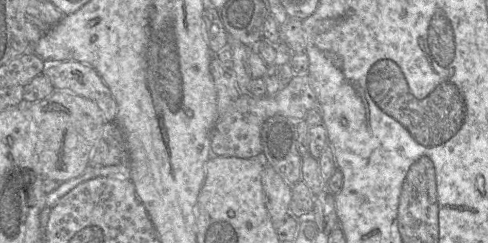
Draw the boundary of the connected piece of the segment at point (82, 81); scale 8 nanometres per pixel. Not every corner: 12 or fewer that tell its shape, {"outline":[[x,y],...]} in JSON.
{"outline":[[46,61],[42,73],[55,90],[94,101],[106,121],[117,103],[88,64]]}

